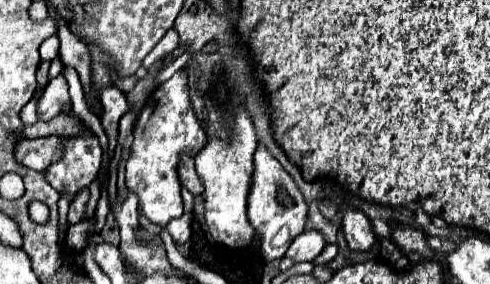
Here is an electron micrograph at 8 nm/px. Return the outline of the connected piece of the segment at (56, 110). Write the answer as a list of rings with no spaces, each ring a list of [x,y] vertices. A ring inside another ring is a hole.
[[[59,74],[57,78],[49,80],[45,92],[39,98],[39,104],[37,104],[39,120],[45,120],[47,122],[53,116],[61,114],[65,108],[71,108],[71,96],[69,96],[67,80]]]

